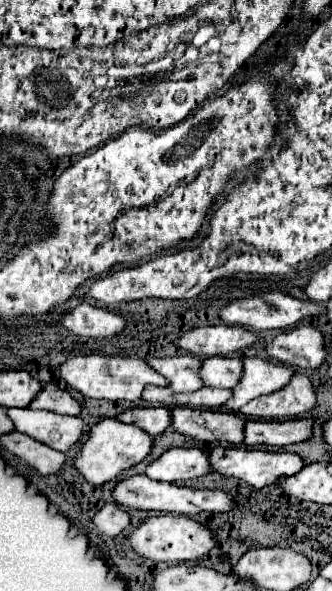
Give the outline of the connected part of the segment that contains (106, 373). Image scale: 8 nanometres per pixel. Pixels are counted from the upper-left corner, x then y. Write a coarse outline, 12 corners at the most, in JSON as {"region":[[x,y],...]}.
{"region":[[78,355],[60,367],[84,397],[140,401],[168,379],[146,361]]}

